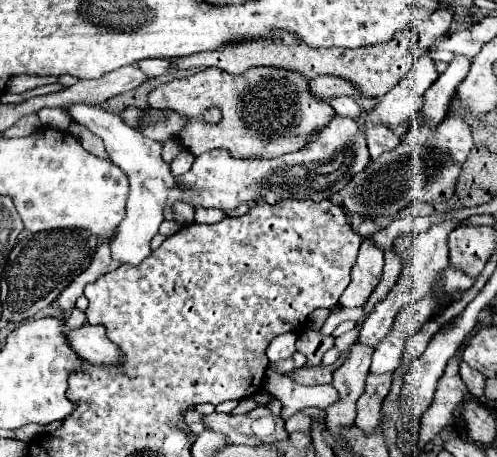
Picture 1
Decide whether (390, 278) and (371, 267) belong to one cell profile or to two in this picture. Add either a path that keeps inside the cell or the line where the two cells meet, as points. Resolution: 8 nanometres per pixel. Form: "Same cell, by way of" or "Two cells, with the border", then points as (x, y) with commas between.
Two cells, with the border (363, 307), (382, 280), (385, 252)

